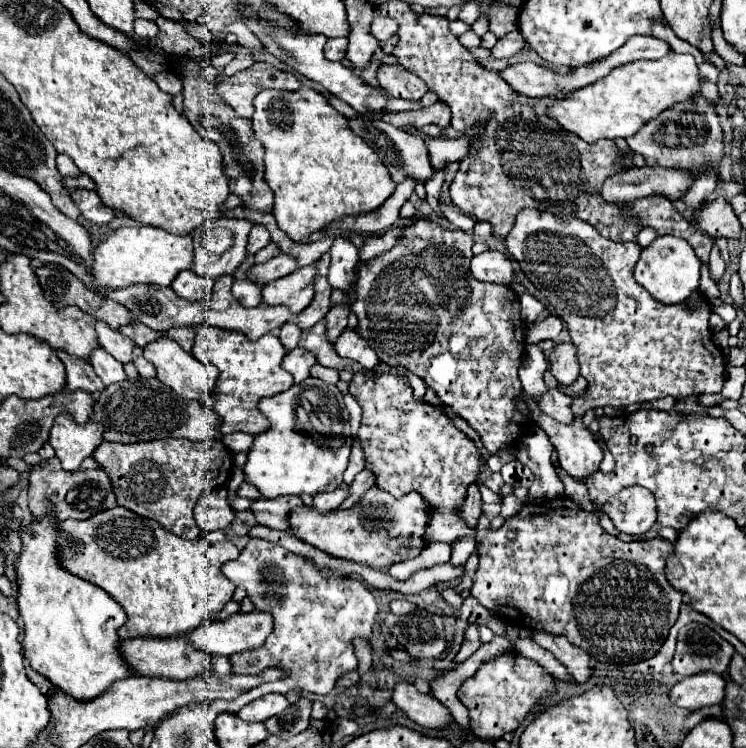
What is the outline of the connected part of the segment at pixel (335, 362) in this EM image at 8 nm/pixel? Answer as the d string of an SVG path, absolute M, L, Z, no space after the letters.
M320 322L320 324L316 324L314 328L304 330L304 332L302 332L300 346L306 348L306 350L310 350L310 352L316 356L318 364L322 364L322 366L336 368L336 370L364 372L364 374L368 374L368 378L376 378L376 372L366 370L366 368L362 368L360 364L356 364L356 362L352 362L352 360L348 360L348 358L336 356L334 346L332 346L332 344L328 342L328 338L326 338L326 322Z

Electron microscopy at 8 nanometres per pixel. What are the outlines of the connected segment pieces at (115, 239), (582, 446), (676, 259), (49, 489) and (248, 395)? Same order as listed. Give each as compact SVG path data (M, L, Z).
M124 226L104 236L94 248L90 268L94 290L118 290L134 284L170 286L174 276L192 264L192 236L176 236L154 226Z
M541 413L536 425L550 438L552 446L560 454L560 466L576 480L586 480L590 474L598 472L602 462L602 448L594 440L594 434L582 426L580 418L574 424L549 424L549 417Z
M658 236L648 248L642 250L634 266L634 280L642 284L642 288L648 288L654 300L662 304L682 304L700 284L700 266L700 260L684 238Z
M50 458L50 460L42 460L40 464L36 464L30 472L28 510L38 520L42 520L42 518L50 518L50 520L66 520L66 518L86 520L90 516L94 516L102 510L114 508L114 506L116 506L116 496L114 496L110 478L102 468L68 472L60 466L58 458Z
M200 326L196 330L196 344L192 348L192 354L216 366L222 374L222 402L214 404L214 412L220 416L220 432L232 434L232 432L248 432L252 436L268 430L268 418L260 414L258 402L264 396L274 396L278 392L284 392L288 386L292 386L292 376L282 368L282 360L286 356L286 348L282 346L280 338L276 334L266 334L260 340L252 342L242 332L222 330L216 326Z

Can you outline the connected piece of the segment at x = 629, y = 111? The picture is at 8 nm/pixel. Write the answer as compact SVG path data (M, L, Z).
M668 52L668 56L660 60L640 60L618 66L600 82L564 94L560 104L552 104L552 108L548 108L548 116L588 144L600 138L628 138L634 136L652 116L698 94L700 84L694 58L690 54Z

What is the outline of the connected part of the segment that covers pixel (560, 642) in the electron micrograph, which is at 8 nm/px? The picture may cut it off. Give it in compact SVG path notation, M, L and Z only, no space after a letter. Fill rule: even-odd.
M532 632L534 642L538 642L542 648L550 650L572 674L572 678L578 684L588 682L588 678L592 676L592 660L588 656L588 652L584 652L582 648L572 646L564 636L554 636L548 632Z

